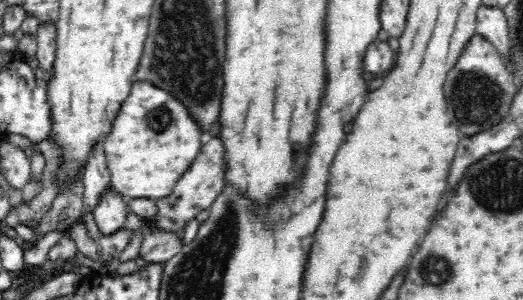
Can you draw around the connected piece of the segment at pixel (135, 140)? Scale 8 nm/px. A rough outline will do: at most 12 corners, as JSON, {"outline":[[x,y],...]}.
{"outline":[[133,84],[102,150],[126,200],[161,199],[200,152],[180,102]]}

